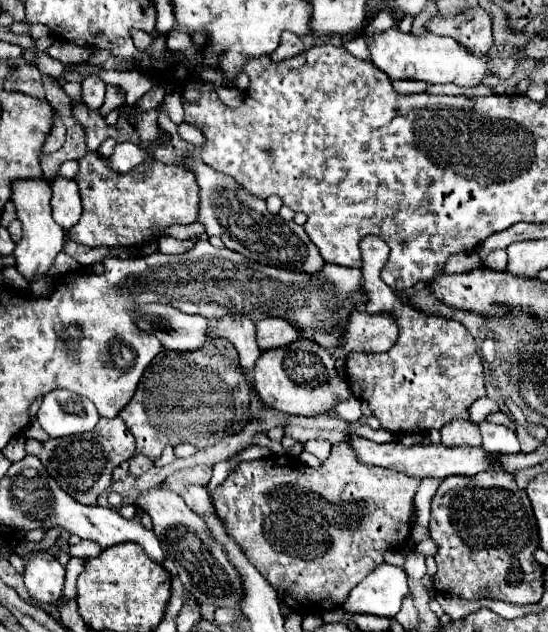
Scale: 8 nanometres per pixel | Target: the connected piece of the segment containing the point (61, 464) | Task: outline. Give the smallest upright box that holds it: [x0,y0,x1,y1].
[25,418,135,506]

